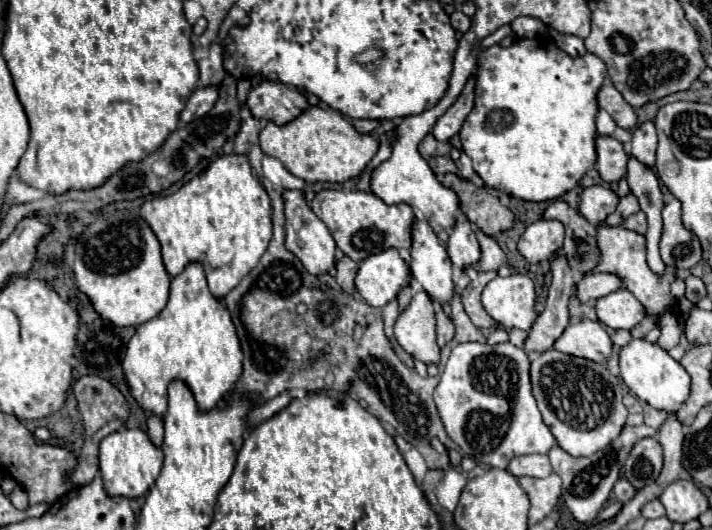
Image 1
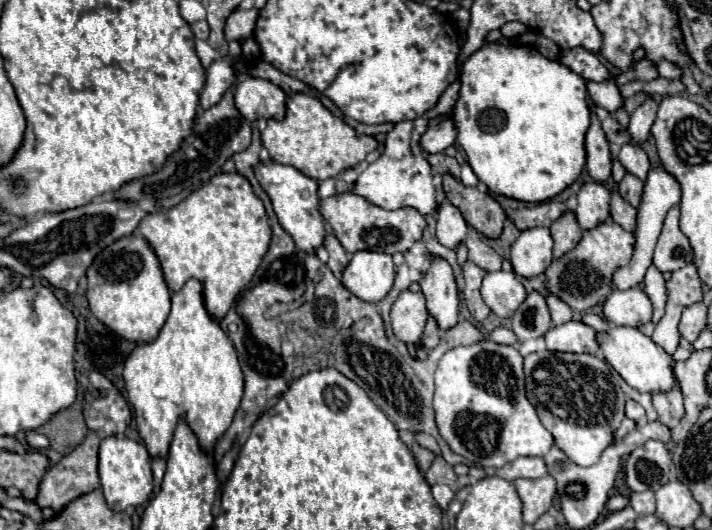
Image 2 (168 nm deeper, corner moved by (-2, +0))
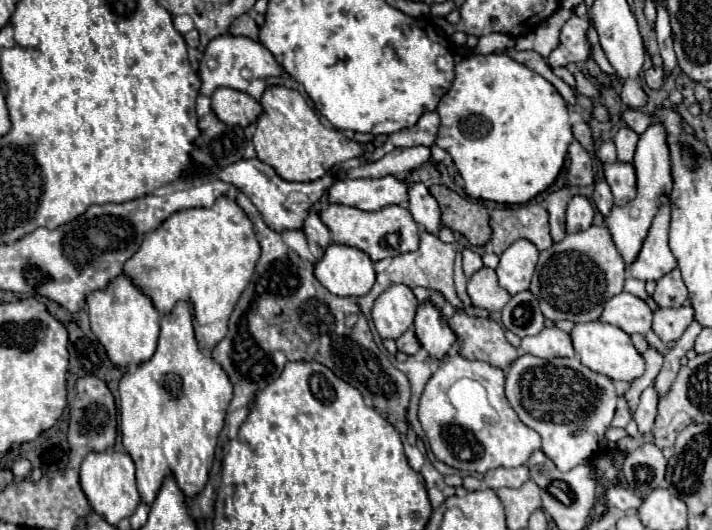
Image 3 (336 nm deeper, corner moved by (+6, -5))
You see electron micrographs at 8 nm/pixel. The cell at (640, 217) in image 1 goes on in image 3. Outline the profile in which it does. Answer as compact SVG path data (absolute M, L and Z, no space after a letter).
M604 179L596 181L594 183L594 193L592 193L592 199L594 199L594 205L598 207L598 211L602 215L608 215L608 211L612 209L614 201L612 201L612 193L610 193L610 187Z

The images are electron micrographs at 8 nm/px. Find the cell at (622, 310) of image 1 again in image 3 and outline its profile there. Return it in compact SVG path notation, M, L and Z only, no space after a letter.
M622 291L604 305L600 321L616 325L628 335L632 333L644 335L652 325L652 309L644 299Z

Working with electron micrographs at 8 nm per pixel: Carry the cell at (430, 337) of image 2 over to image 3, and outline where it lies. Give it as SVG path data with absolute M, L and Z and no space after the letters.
M414 327L406 329L406 331L396 339L396 347L398 347L398 351L402 351L402 353L406 353L406 355L416 355L416 353L420 351L420 343L418 343L418 339L416 339L416 335L414 335Z

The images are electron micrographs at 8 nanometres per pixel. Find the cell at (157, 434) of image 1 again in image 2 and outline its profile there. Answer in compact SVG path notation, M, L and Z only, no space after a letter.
M154 456L154 460L152 460L152 472L154 472L154 484L156 484L156 492L160 490L160 482L162 482L164 470L166 470L166 460L164 460L164 456Z

